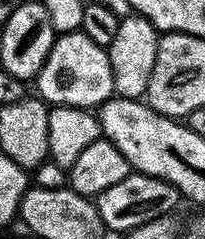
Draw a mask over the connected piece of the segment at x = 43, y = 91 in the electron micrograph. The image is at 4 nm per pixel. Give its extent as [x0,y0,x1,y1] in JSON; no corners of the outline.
[34,29,116,111]

